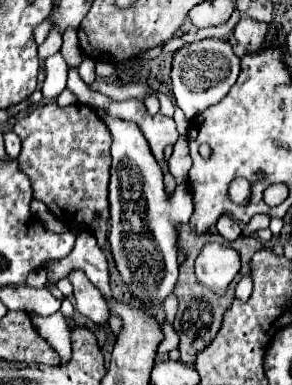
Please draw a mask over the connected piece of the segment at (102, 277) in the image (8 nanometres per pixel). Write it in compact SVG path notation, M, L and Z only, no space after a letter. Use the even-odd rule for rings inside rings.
M81 232L81 236L77 236L75 248L71 250L71 254L67 254L67 258L61 258L61 262L51 262L51 266L47 270L45 288L55 286L61 278L65 278L75 268L79 268L87 274L87 278L103 292L106 300L112 297L112 292L109 290L107 258L101 252L101 248L97 246L95 236L91 232Z

